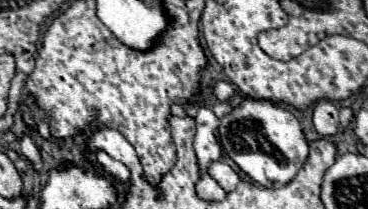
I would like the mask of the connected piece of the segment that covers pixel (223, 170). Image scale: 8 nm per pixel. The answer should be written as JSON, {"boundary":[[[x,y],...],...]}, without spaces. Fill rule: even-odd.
{"boundary":[[[215,161],[215,163],[211,163],[209,165],[209,175],[213,175],[213,179],[217,179],[217,181],[221,181],[223,185],[225,185],[225,189],[227,191],[231,191],[233,187],[235,187],[235,181],[239,181],[237,177],[235,177],[235,173],[231,171],[231,167],[227,165],[227,163],[223,163],[223,161]]]}

